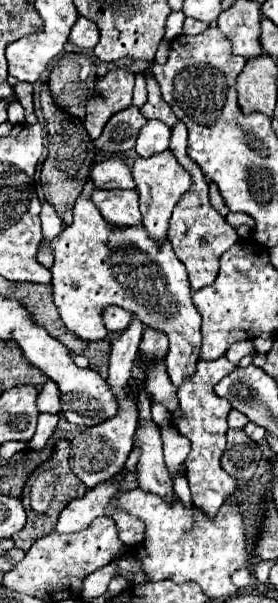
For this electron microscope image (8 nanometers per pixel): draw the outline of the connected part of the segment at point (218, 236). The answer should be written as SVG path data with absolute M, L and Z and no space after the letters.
M177 122L173 126L171 132L171 144L169 150L175 154L177 162L193 176L193 186L187 194L183 194L183 198L177 202L171 222L169 222L169 240L173 244L173 250L177 254L177 258L185 264L187 274L189 274L189 284L193 290L201 290L209 284L215 282L217 272L219 272L219 258L221 254L231 248L239 236L235 232L233 226L229 226L225 222L225 218L209 204L209 186L205 184L205 176L201 172L201 168L197 168L197 164L193 164L193 160L189 160L187 156L187 128L183 122Z

